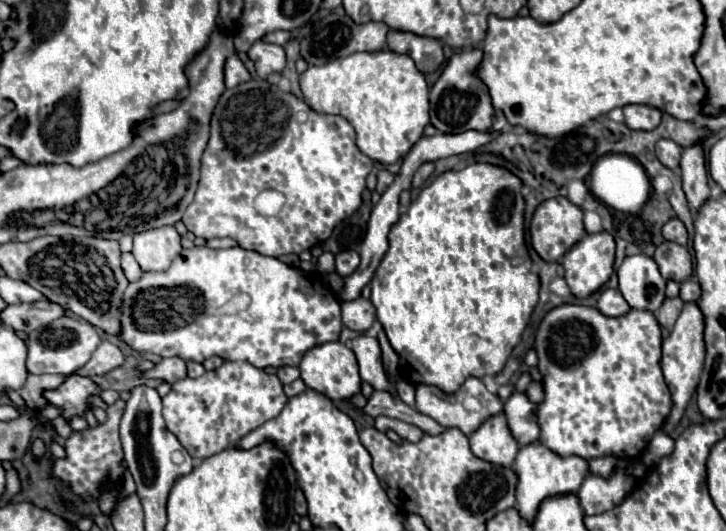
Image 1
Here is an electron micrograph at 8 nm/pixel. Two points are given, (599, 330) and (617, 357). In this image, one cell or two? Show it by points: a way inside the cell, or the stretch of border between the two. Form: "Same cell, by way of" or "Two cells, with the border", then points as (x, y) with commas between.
Same cell, by way of (610, 345)

